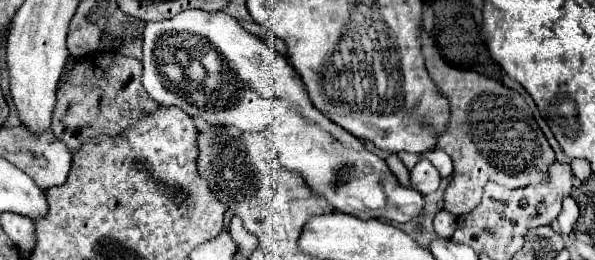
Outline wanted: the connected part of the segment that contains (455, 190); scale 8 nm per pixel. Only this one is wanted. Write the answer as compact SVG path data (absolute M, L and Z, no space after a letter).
M424 28L420 30L420 40L426 70L450 104L448 128L438 134L438 148L448 152L454 162L452 182L444 192L444 210L454 216L472 212L480 204L486 182L496 182L504 188L544 184L548 180L548 168L556 162L556 154L538 128L526 100L492 78L448 66L438 58L434 40Z

